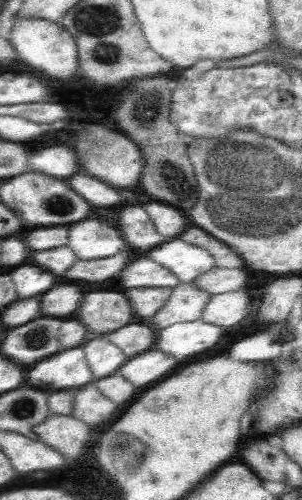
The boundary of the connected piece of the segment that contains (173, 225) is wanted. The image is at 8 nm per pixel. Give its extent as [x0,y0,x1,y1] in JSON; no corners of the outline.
[143,203,188,240]

